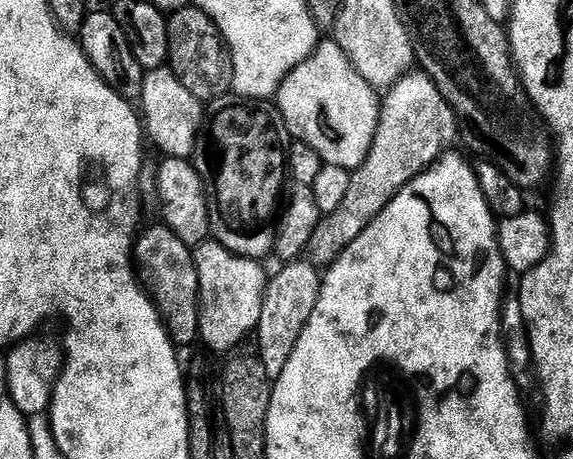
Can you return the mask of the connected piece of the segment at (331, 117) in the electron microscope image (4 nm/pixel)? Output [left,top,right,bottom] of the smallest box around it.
[277,43,380,170]

